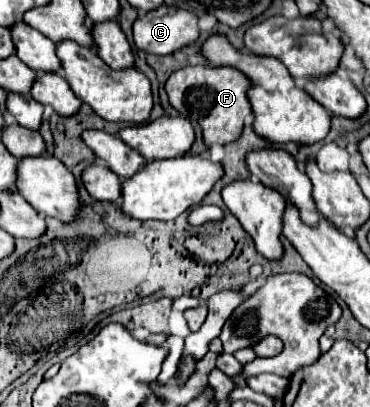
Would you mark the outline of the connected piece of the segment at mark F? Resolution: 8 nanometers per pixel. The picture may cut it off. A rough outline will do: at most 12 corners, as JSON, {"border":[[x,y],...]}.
{"border":[[181,67],[169,103],[205,145],[239,139],[251,81],[233,67]]}

